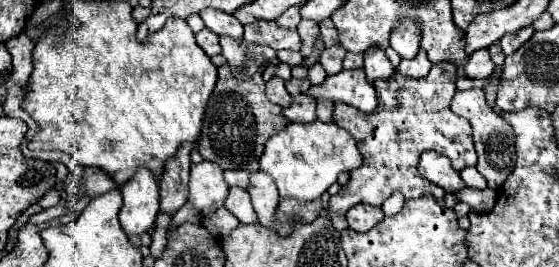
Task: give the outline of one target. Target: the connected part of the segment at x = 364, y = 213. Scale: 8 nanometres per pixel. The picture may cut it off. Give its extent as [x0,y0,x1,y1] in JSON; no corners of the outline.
[346,204,384,232]

